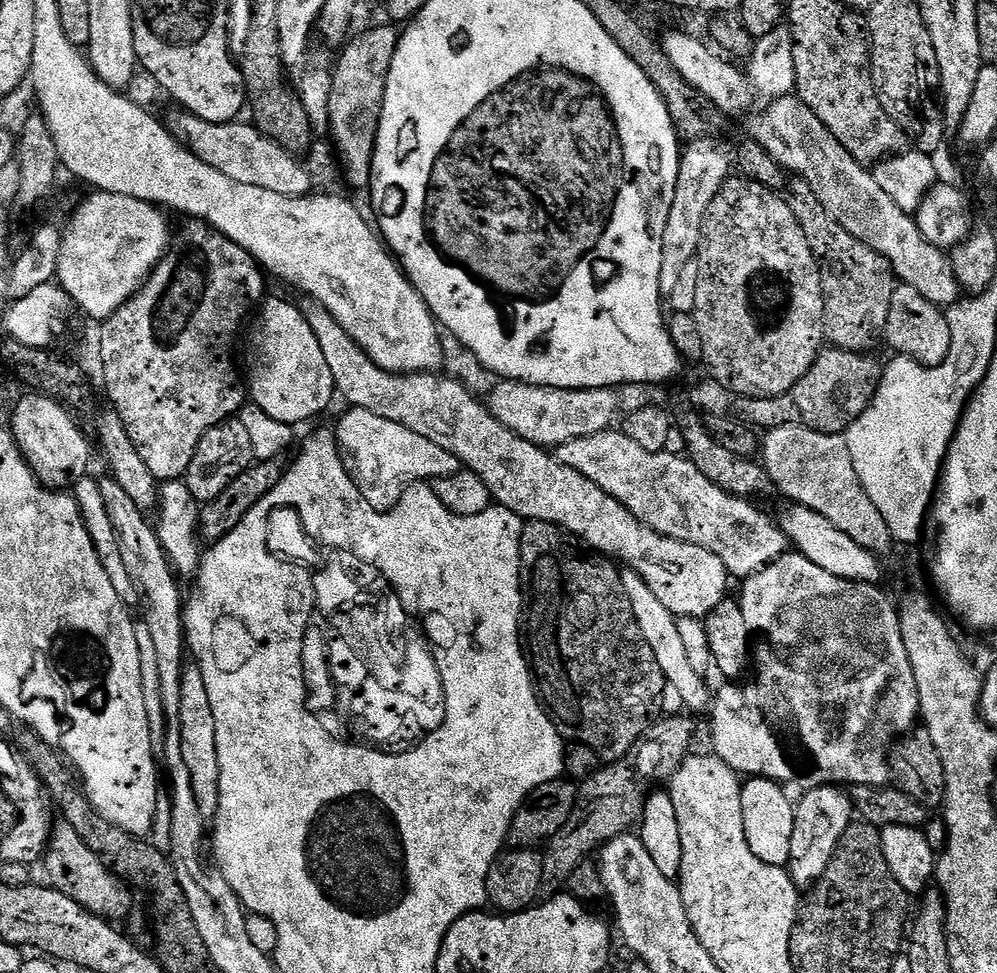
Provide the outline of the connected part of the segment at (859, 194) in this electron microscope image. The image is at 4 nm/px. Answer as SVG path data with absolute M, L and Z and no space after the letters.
M795 94L773 99L768 106L769 108L760 116L760 124L753 126L751 139L755 143L761 144L780 163L781 168L787 170L791 175L793 172L794 175L801 176L805 180L803 183L806 185L807 191L815 194L818 202L822 202L826 214L830 214L830 218L834 218L834 222L838 222L838 226L842 226L842 230L854 234L854 238L858 238L858 242L866 242L866 246L870 246L870 250L882 254L882 258L886 258L896 271L899 283L914 286L914 290L918 290L918 294L922 294L922 298L926 298L931 304L947 306L961 299L962 289L960 283L956 281L952 261L946 255L945 249L930 246L930 242L926 242L926 238L922 238L922 230L918 230L915 219L909 213L899 209L882 191L882 186L878 186L878 182L874 182L871 171L865 165L859 164L840 145L840 140L830 134L826 125L818 118L818 114L814 114Z

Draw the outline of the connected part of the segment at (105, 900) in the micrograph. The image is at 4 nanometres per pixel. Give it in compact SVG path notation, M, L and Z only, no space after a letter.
M62 818L53 823L52 835L48 837L48 847L42 857L43 864L50 887L66 894L66 898L78 902L78 906L109 922L121 922L120 920L131 914L133 889L121 883L116 874L103 865L99 855L94 854L94 851L78 838L74 826L68 825Z

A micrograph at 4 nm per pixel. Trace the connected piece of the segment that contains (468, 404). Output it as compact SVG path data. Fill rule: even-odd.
M311 298L303 302L305 303L302 304L304 317L306 322L310 322L310 330L314 330L314 338L318 338L318 346L322 346L322 355L330 365L330 374L334 374L337 393L341 397L344 395L351 407L370 410L370 414L378 414L378 418L390 418L390 422L398 422L406 426L406 430L414 430L414 434L422 434L422 438L430 438L430 442L442 446L442 450L450 450L450 454L454 454L454 458L458 458L467 471L478 474L478 478L486 482L493 501L499 507L514 510L514 514L518 514L526 522L537 520L552 524L555 528L562 528L568 535L575 536L577 540L587 545L593 553L603 554L619 562L625 569L638 573L642 582L646 582L646 586L654 590L658 602L662 602L662 606L666 606L666 610L670 610L677 618L694 620L707 618L729 595L730 577L718 554L702 546L694 546L690 542L663 536L653 528L646 527L620 502L610 498L610 494L606 494L602 486L594 486L590 478L578 474L576 470L570 470L568 466L562 466L549 451L539 448L537 444L526 442L526 438L502 426L502 422L494 418L487 403L480 401L479 404L472 397L471 390L463 388L458 381L439 380L441 378L439 375L430 372L401 374L382 370L361 350L358 342L354 342L354 338L350 338L350 334L342 330L339 322L322 305Z

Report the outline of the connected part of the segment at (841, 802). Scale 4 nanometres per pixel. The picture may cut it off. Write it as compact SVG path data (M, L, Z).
M840 786L808 788L805 796L795 801L794 838L790 838L790 858L787 862L788 875L797 889L808 890L826 874L826 866L836 853L842 834L854 823L854 809L849 793Z

